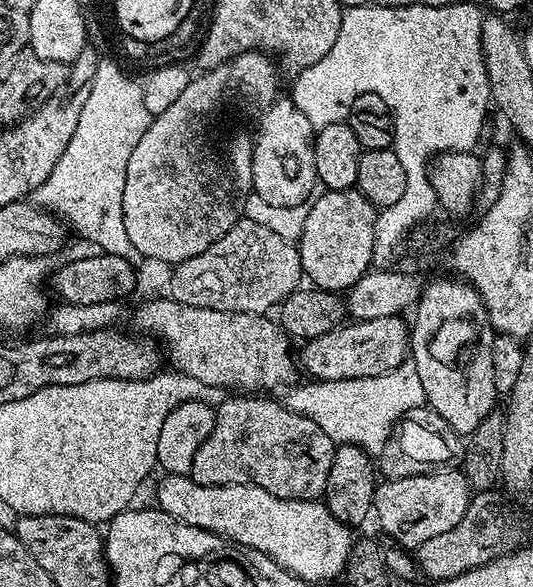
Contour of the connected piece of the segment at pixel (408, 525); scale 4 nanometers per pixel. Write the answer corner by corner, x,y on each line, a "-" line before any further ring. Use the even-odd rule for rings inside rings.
450,467
394,481
382,480
374,491
372,512
375,517
377,513
377,521
387,536
394,537
398,546
413,551
418,545
427,543
427,539
451,531
451,527
467,515
470,500
471,490
464,472

